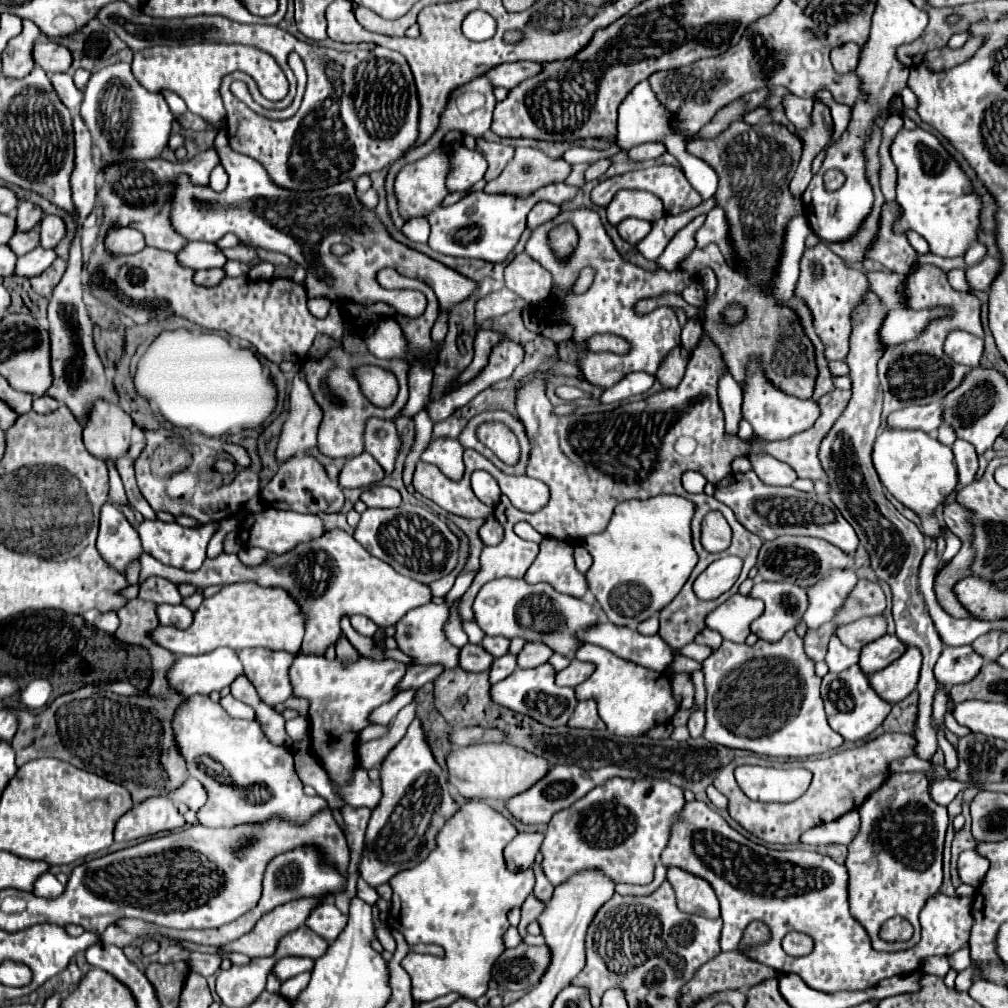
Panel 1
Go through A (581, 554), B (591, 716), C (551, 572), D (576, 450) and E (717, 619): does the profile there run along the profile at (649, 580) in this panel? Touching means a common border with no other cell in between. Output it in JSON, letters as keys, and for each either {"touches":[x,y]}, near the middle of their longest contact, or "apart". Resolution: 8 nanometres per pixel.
{"A":{"touches":[590,554]},"B":"apart","C":{"touches":[587,583]},"D":{"touches":[690,531]},"E":"apart"}

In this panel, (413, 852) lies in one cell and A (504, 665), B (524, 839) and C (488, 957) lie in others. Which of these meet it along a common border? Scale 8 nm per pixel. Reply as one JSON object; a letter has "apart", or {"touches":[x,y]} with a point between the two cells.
{"A":"apart","B":"apart","C":{"touches":[430,851]}}

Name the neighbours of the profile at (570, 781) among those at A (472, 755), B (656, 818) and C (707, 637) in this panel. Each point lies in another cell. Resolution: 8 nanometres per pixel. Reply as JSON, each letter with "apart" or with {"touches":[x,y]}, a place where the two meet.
{"A":{"touches":[532,785]},"B":{"touches":[589,791]},"C":"apart"}

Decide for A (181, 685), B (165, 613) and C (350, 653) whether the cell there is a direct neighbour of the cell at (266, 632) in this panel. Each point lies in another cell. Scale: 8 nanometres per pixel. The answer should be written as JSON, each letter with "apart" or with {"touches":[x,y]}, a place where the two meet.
{"A":{"touches":[208,651]},"B":{"touches":[178,627]},"C":"apart"}

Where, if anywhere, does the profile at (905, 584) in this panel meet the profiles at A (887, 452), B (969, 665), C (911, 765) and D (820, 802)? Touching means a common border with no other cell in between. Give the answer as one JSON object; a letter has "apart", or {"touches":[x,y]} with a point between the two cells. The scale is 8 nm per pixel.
{"A":{"touches":[873,464]},"B":{"touches":[935,664]},"C":{"touches":[921,758]},"D":{"touches":[915,744]}}

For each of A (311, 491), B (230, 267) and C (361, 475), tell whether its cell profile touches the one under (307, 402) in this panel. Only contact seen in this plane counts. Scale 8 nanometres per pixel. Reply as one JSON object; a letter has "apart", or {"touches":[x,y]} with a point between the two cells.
{"A":{"touches":[293,456]},"B":"apart","C":"apart"}

